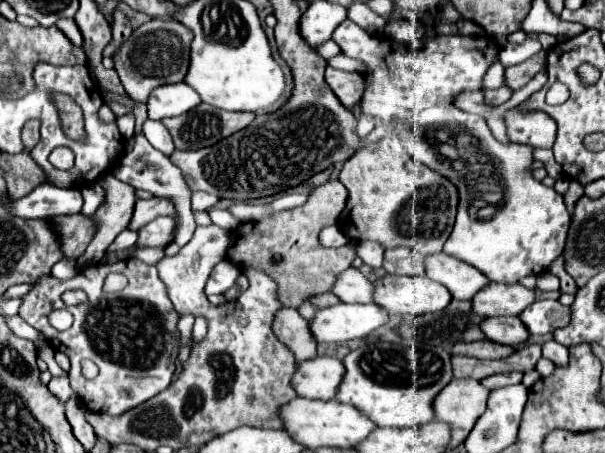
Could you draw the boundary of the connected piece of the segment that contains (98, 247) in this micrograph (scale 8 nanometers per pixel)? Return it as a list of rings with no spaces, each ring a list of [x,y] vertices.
[[[105,173],[98,181],[110,181],[110,189],[106,191],[106,204],[98,208],[94,214],[94,222],[98,222],[98,230],[94,240],[90,242],[84,256],[78,260],[78,266],[84,268],[90,262],[100,262],[106,254],[106,248],[114,242],[114,238],[128,226],[134,212],[134,188],[116,180],[111,173]]]

